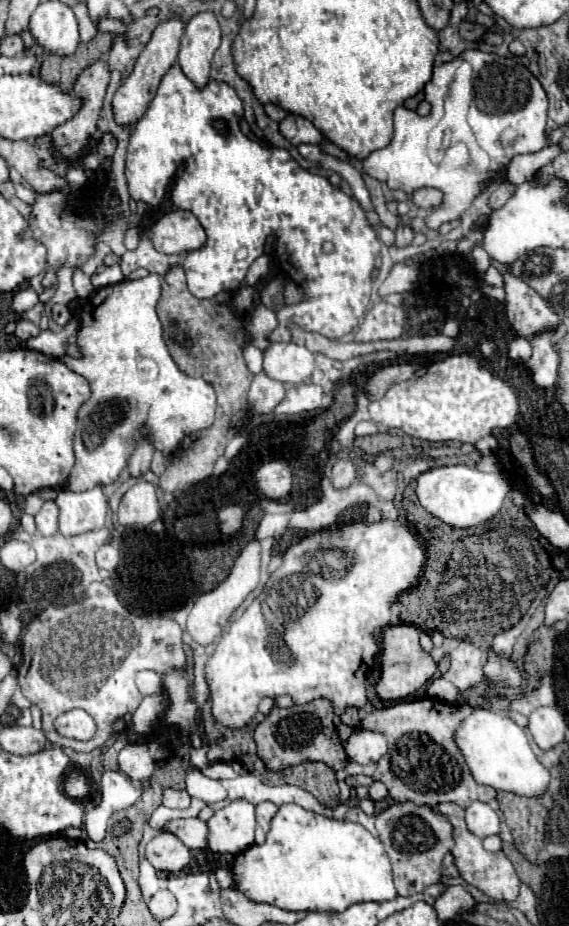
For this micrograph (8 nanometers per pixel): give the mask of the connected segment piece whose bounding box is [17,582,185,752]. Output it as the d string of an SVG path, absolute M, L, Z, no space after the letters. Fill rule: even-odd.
M105 582L87 588L85 598L67 606L47 606L31 618L19 634L23 664L19 668L19 688L23 696L39 706L47 740L75 752L91 752L111 736L131 728L131 716L139 706L135 686L137 670L155 670L161 676L171 666L185 666L181 648L181 628L163 616L135 616L117 600ZM167 646L173 646L169 652ZM73 708L85 710L97 724L91 740L73 740L53 730L55 718Z

